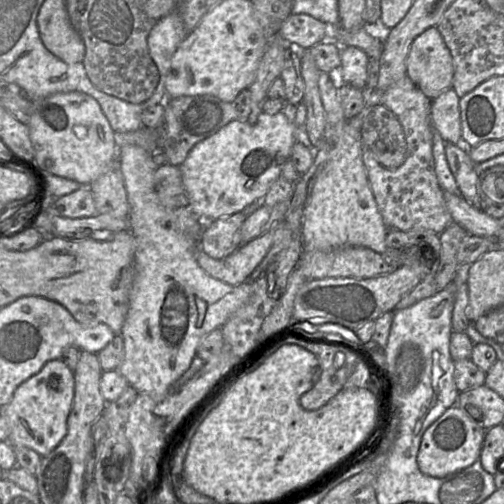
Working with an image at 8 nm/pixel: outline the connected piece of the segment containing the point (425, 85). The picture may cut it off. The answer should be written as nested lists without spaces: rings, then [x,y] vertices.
[[[436,26],[426,29],[412,42],[406,75],[430,100],[452,87],[453,59]]]

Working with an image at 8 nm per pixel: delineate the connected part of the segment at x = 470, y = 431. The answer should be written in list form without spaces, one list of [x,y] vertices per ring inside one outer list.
[[[457,404],[448,408],[422,436],[417,455],[419,470],[426,476],[444,478],[471,466],[479,460],[486,430]]]

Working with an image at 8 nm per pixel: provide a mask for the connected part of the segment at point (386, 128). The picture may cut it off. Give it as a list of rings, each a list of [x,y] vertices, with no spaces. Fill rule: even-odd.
[[[381,103],[367,107],[361,140],[375,159],[387,169],[397,169],[406,157],[406,140],[396,115]]]

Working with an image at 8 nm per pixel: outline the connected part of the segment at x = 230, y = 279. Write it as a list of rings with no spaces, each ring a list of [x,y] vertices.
[[[277,227],[271,228],[222,259],[213,259],[198,247],[195,254],[196,260],[212,278],[229,285],[241,284],[248,279],[266,256],[273,244],[276,231]]]

